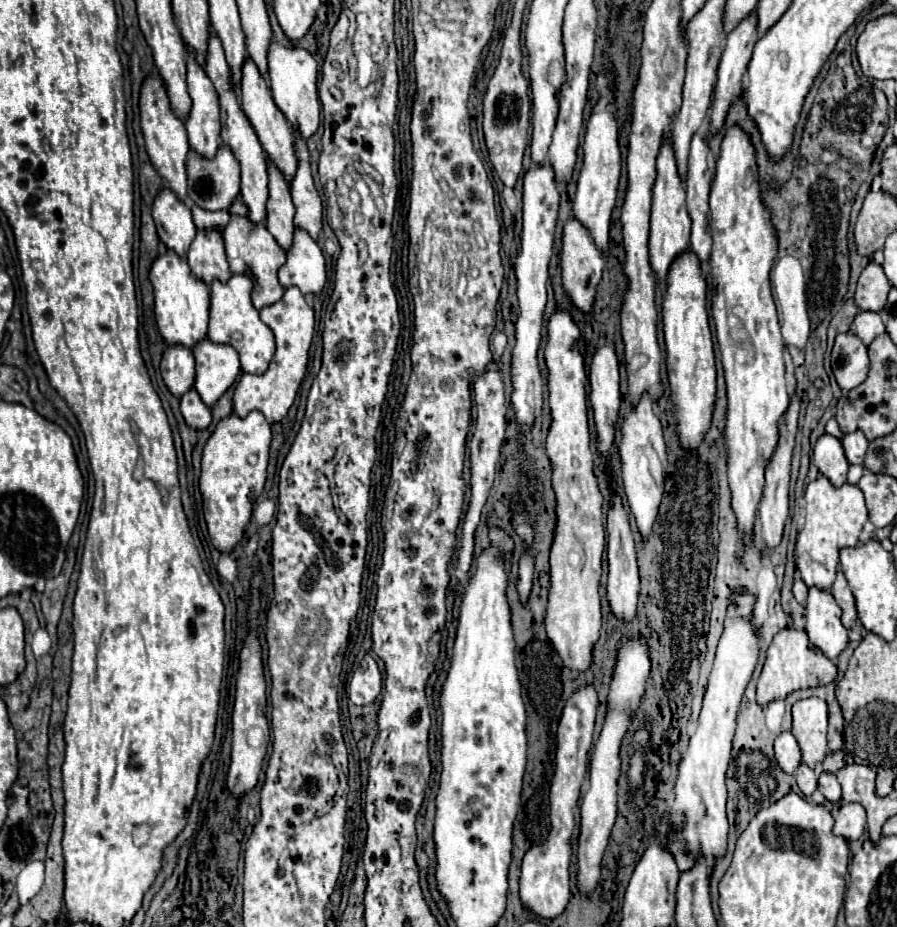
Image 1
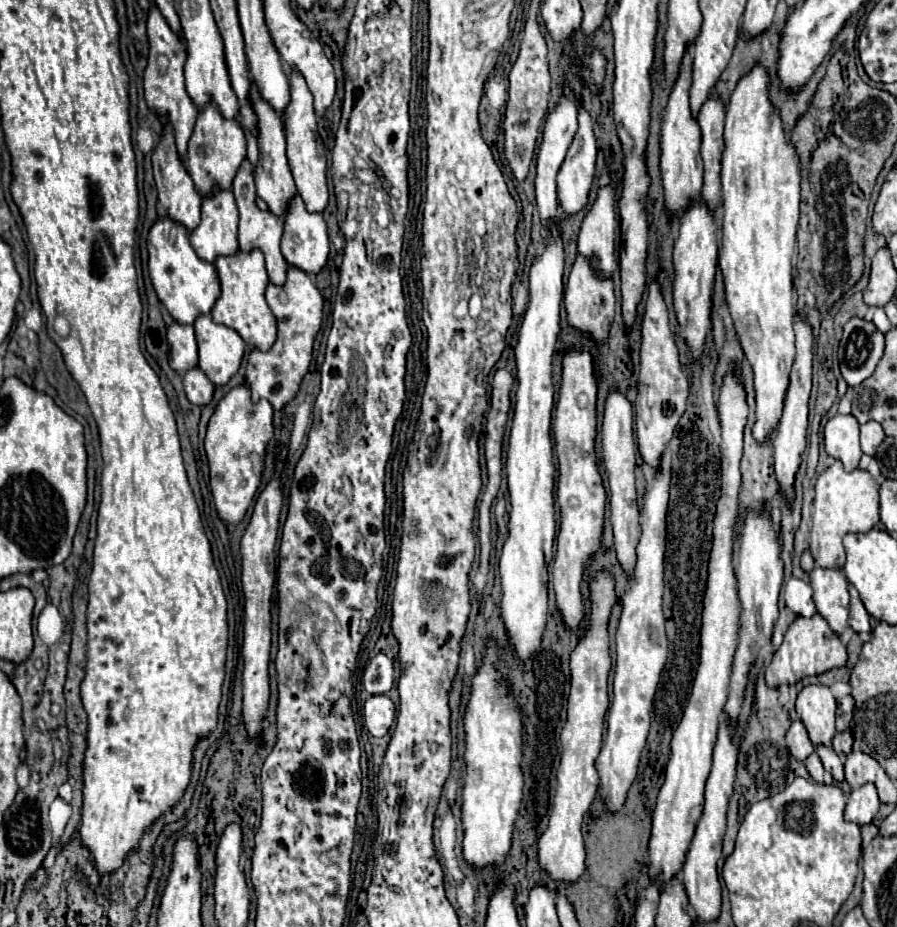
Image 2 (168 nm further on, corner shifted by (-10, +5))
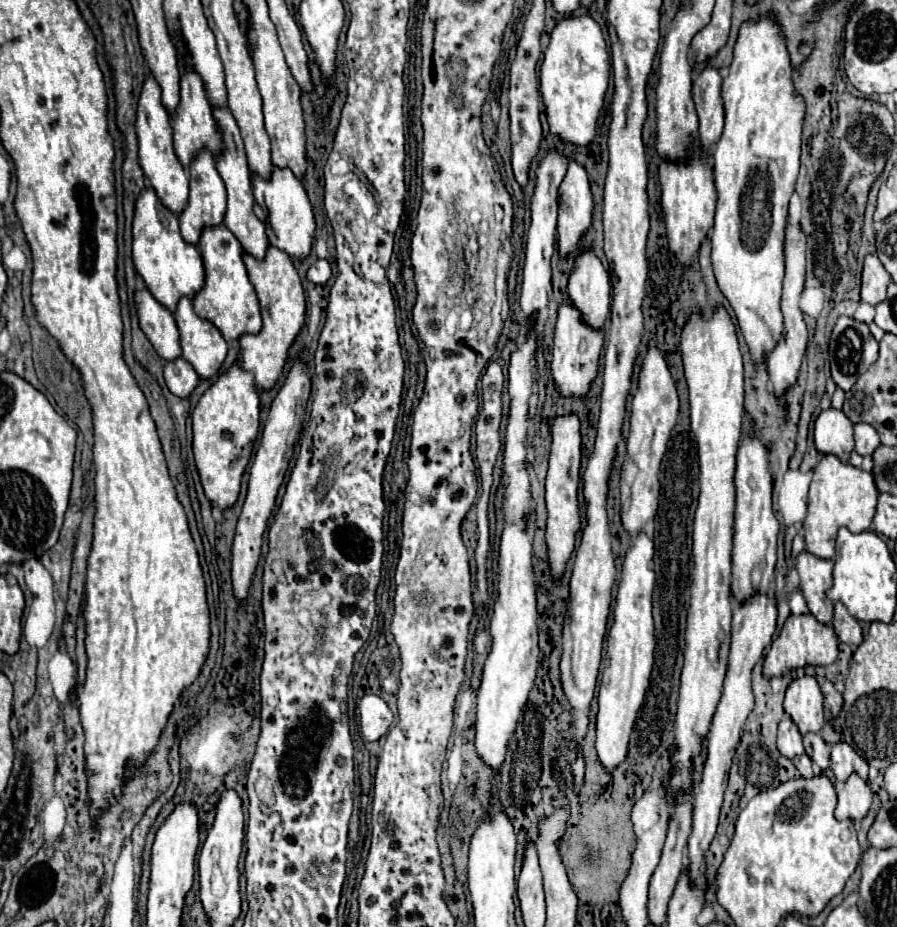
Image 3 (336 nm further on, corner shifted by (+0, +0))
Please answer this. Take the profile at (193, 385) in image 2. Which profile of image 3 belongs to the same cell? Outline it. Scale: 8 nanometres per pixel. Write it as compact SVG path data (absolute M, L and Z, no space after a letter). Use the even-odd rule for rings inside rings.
M177 358L165 364L165 384L175 396L187 398L199 384L199 376L191 364L187 364L187 360Z

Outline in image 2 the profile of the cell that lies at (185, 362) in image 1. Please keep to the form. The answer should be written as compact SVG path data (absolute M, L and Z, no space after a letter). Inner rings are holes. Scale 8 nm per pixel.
M171 323L167 327L167 341L171 347L171 367L177 373L185 373L197 365L197 341L193 325Z

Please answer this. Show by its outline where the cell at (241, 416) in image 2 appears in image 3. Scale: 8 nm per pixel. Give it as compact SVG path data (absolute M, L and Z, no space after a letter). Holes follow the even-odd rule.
M233 364L201 396L201 400L197 402L197 406L193 410L193 456L195 456L195 466L197 466L197 472L201 476L205 496L221 512L231 508L239 498L241 476L243 476L243 472L249 464L257 432L259 432L259 394L253 388L253 376L251 376L251 372L243 370L239 364Z

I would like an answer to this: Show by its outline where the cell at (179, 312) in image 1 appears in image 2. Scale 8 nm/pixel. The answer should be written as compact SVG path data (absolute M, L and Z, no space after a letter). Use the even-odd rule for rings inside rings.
M169 217L157 219L147 235L147 251L149 277L153 281L153 287L161 303L167 307L167 311L177 323L191 325L199 315L211 311L213 303L217 301L217 295L221 293L221 285L217 283L217 269L213 267L213 263L203 261L195 253L189 243L189 231L181 223Z

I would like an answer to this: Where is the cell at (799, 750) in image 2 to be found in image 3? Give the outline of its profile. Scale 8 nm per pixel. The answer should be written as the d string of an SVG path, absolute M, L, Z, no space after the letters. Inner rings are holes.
M785 716L785 718L781 720L781 724L779 724L777 750L779 750L785 758L789 758L789 760L793 760L795 756L799 756L799 754L805 752L805 750L803 750L803 744L801 744L801 734L799 734L797 726L793 724L793 720L791 720L789 716Z

